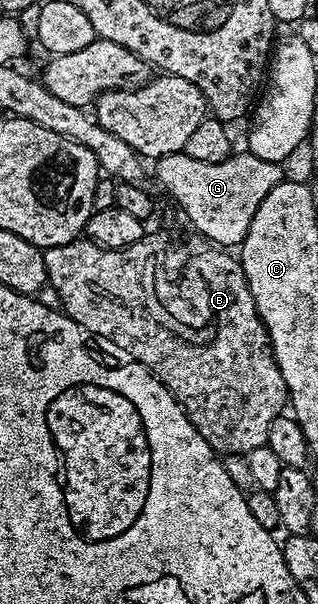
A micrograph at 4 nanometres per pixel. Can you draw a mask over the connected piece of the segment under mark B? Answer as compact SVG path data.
M163 231L156 235L144 234L143 238L137 240L135 244L123 248L103 247L102 244L92 242L87 237L74 239L71 243L48 247L43 251L43 260L47 270L47 282L57 289L61 297L61 310L64 315L68 315L78 327L82 327L88 336L96 335L99 339L104 339L107 343L112 343L119 351L124 351L127 357L134 362L141 364L157 376L161 385L169 389L169 393L183 407L184 413L189 417L189 421L205 437L205 441L220 456L242 455L247 456L253 449L267 446L269 437L269 425L278 415L284 414L288 406L287 386L281 377L281 369L277 365L275 355L271 351L271 338L267 332L267 327L263 323L263 318L257 313L257 305L253 301L253 293L249 289L249 281L243 272L243 264L238 258L235 259L230 250L220 249L212 245L202 237L195 239L167 239Z

